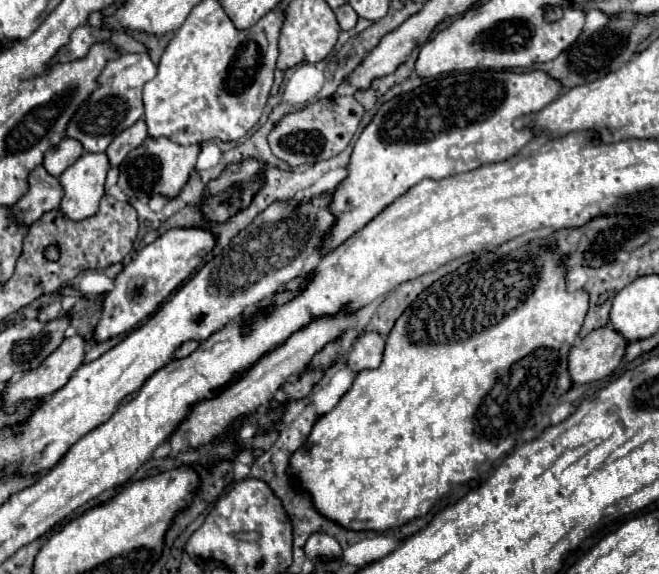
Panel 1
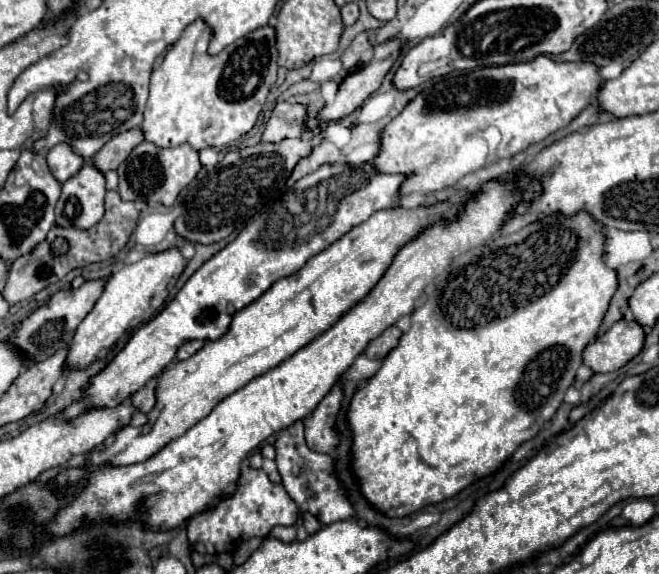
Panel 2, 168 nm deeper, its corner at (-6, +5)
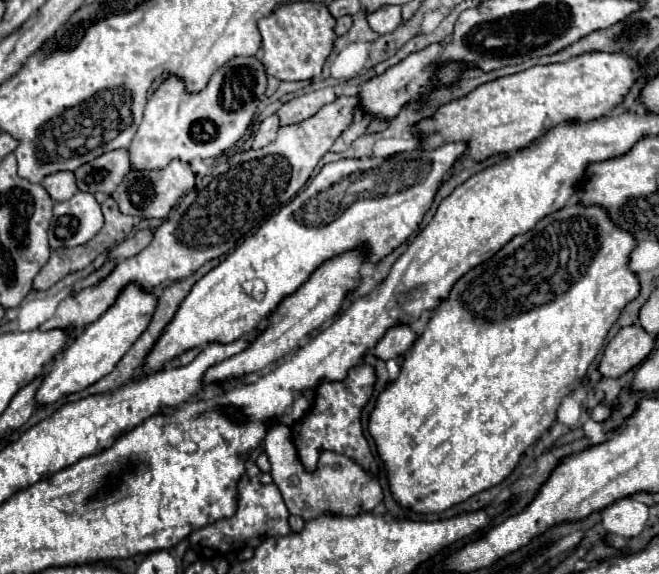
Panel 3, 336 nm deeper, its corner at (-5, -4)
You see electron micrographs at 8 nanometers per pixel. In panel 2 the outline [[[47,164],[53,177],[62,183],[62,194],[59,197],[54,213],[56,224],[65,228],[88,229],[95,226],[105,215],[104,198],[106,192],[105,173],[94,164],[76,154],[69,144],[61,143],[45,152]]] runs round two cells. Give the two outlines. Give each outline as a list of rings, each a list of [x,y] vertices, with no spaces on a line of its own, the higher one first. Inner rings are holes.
[[[66,143],[53,146],[45,152],[45,155],[51,173],[59,183],[75,176],[75,173],[79,172],[86,161],[83,156],[76,154],[73,148]]]
[[[85,161],[75,176],[62,183],[62,194],[54,210],[56,224],[65,228],[92,228],[105,215],[105,192],[105,173]]]

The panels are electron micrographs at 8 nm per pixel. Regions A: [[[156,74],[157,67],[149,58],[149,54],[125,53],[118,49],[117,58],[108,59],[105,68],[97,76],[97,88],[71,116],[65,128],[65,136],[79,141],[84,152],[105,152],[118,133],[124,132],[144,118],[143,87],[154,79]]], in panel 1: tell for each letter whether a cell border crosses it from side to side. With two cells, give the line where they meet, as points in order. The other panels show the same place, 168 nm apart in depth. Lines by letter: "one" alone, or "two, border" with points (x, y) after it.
A: one

